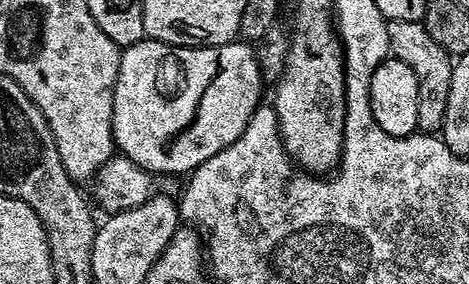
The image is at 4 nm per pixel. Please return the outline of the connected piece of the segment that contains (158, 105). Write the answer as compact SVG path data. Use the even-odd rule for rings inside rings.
M150 40L134 42L132 46L126 47L120 53L117 84L113 92L113 116L111 119L113 120L113 136L118 153L122 157L133 160L133 164L137 164L141 169L155 176L160 176L159 174L190 175L192 170L205 164L205 160L209 160L209 156L217 156L217 152L221 152L221 148L229 148L229 144L233 144L233 140L237 140L237 136L241 136L241 132L245 132L245 124L249 124L249 116L253 116L253 112L261 104L262 98L259 97L262 96L263 89L265 89L265 83L263 74L259 70L259 61L255 55L254 45L248 44L246 41L236 40L220 46L171 46L167 42L152 42Z

